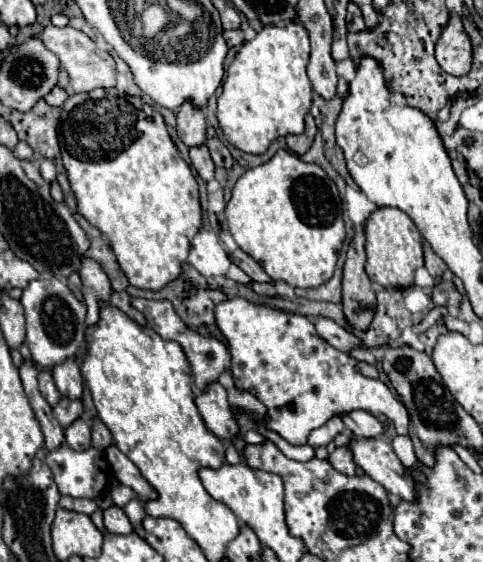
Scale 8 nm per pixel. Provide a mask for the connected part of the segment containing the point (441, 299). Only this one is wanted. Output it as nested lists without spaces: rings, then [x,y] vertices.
[[[444,278],[440,284],[434,286],[434,292],[432,292],[432,302],[434,306],[446,306],[450,310],[458,310],[460,308],[460,292],[456,290],[456,286],[452,284],[450,278]]]

